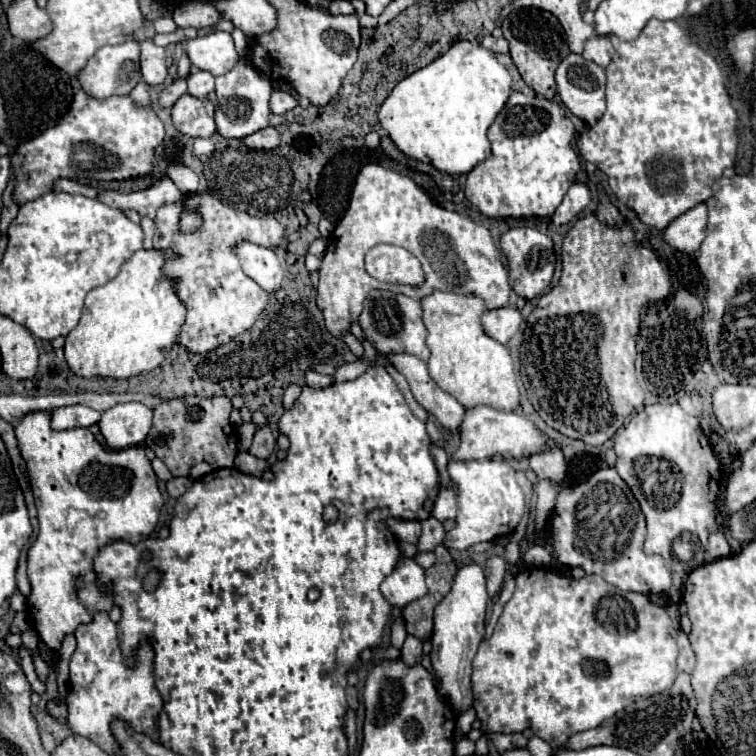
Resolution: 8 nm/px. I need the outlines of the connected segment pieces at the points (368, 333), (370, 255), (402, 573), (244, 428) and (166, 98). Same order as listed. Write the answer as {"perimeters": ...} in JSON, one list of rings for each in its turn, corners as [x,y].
{"perimeters":[[[[373,290],[363,306],[359,316],[359,324],[363,328],[365,338],[375,346],[375,350],[383,356],[387,354],[413,354],[421,360],[429,360],[429,348],[425,344],[427,330],[421,320],[421,304],[409,296],[395,294],[389,290]]],[[[379,244],[371,248],[365,256],[365,266],[373,278],[389,284],[421,286],[425,282],[421,262],[401,246]]],[[[401,556],[393,574],[381,582],[381,594],[393,608],[403,608],[409,602],[423,598],[427,594],[425,570],[411,558]]],[[[249,422],[249,424],[241,424],[238,428],[239,437],[239,450],[247,452],[251,442],[253,442],[253,434],[255,434],[255,424]]],[[[187,76],[183,78],[175,78],[173,84],[165,86],[159,94],[159,104],[161,106],[173,106],[175,100],[179,100],[183,94],[187,92]]]]}

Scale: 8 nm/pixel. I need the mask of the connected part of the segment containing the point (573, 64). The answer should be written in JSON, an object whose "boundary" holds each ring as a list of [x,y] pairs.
{"boundary":[[[569,54],[555,72],[561,102],[583,122],[595,124],[605,112],[605,70],[583,56]]]}

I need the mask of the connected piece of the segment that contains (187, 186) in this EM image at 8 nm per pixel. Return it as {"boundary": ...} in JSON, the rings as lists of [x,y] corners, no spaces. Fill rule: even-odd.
{"boundary":[[[181,164],[169,166],[169,168],[167,168],[167,176],[169,176],[169,178],[175,182],[175,186],[177,186],[181,192],[185,192],[185,194],[193,194],[193,192],[197,190],[197,186],[199,186],[199,180],[197,180],[195,172],[189,170],[189,168],[185,168],[185,166],[181,166]]]}

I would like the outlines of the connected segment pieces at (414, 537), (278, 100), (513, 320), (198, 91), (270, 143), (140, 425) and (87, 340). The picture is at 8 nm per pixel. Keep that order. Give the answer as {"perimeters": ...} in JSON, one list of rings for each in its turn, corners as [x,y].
{"perimeters":[[[[389,518],[387,520],[387,528],[403,542],[411,542],[415,544],[421,536],[421,524],[417,520],[395,520]]],[[[279,90],[273,92],[273,96],[271,96],[271,110],[273,110],[273,114],[285,114],[285,112],[289,112],[295,106],[297,106],[297,98],[293,94],[279,92]]],[[[499,308],[499,310],[491,310],[485,312],[481,316],[481,326],[485,330],[485,334],[489,334],[493,340],[507,344],[507,340],[519,330],[521,324],[521,314],[517,308]]],[[[197,72],[197,74],[191,74],[189,76],[189,94],[195,96],[195,98],[205,98],[215,86],[215,76],[209,74],[209,72]]],[[[267,126],[255,134],[249,134],[243,138],[243,144],[253,150],[271,150],[279,144],[279,132],[273,126]]],[[[141,402],[117,404],[103,412],[99,428],[111,448],[137,446],[149,434],[153,410]]],[[[141,248],[113,280],[85,296],[81,320],[65,338],[65,358],[77,376],[131,378],[155,370],[165,360],[187,314],[185,304],[177,298],[173,278],[163,274],[163,264],[173,258],[177,258],[175,250]]]]}

